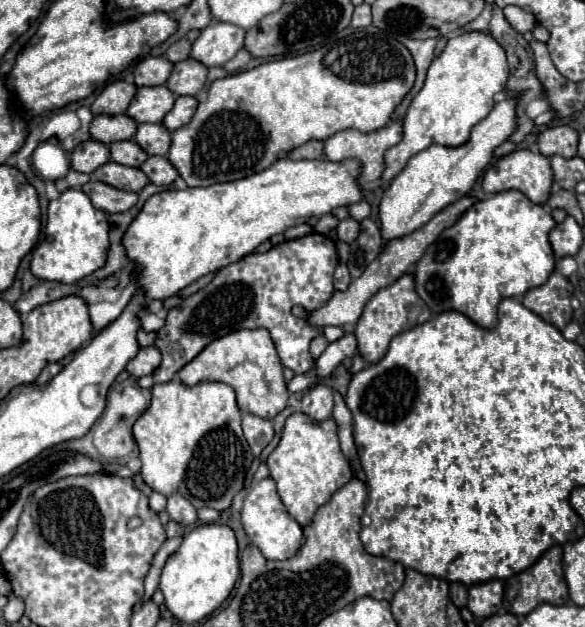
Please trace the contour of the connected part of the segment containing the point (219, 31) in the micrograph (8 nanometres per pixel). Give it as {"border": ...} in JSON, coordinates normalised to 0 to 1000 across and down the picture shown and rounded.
{"border":[[[364,33],[330,69],[326,91],[354,107],[381,104],[415,75],[419,53],[422,49],[415,43],[402,43],[398,37]]]}

